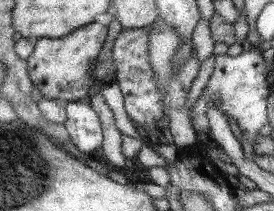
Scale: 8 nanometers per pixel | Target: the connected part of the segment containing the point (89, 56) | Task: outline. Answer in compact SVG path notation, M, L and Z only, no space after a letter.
M90 23L59 39L38 38L32 54L26 59L29 79L32 86L41 93L42 97L64 102L82 101L93 86L94 64L104 47L108 28L100 23Z

